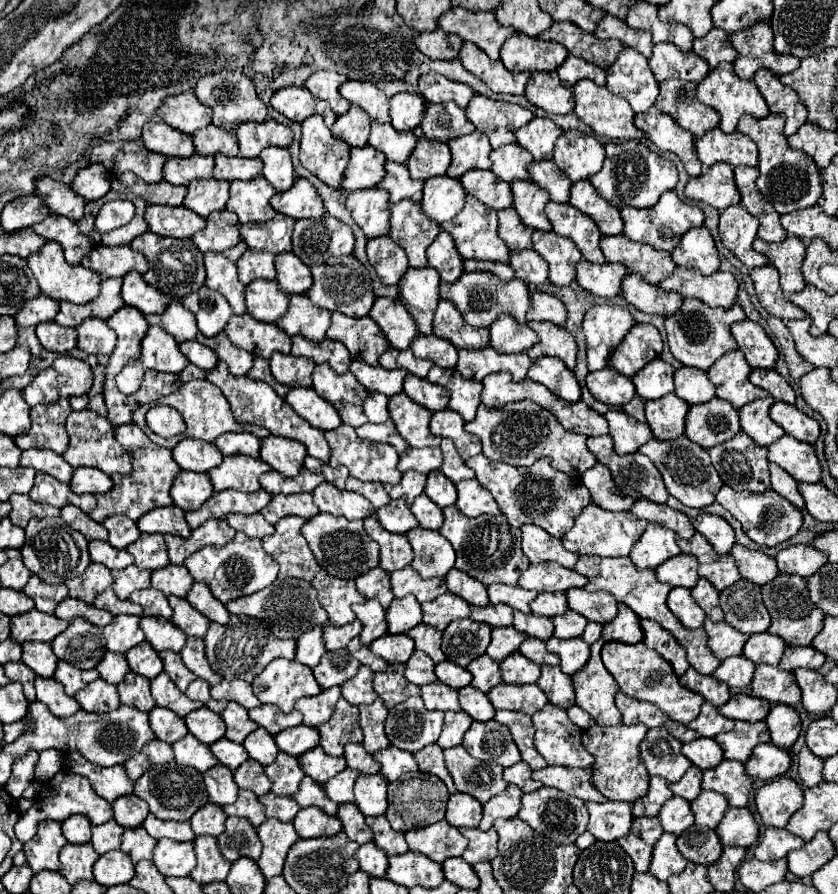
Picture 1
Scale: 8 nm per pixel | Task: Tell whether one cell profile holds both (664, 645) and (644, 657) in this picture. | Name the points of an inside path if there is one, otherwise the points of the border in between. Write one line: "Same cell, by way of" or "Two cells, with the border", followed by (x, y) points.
Two cells, with the border (642, 641), (648, 648), (655, 650), (661, 656), (661, 659), (667, 660), (672, 665), (676, 676), (679, 677)

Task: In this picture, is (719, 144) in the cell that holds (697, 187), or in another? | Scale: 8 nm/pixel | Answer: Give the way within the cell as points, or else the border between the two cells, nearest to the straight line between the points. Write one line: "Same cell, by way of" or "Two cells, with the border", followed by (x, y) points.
Two cells, with the border (704, 170), (707, 170), (708, 168), (714, 166), (714, 164), (720, 162), (730, 164), (730, 166), (733, 166), (735, 169)

